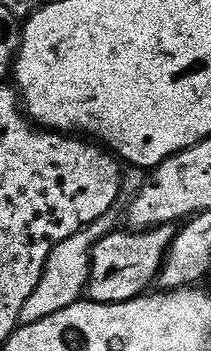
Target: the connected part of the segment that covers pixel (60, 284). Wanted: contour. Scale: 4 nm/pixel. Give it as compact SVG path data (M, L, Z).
M112 214L105 215L84 231L67 237L67 241L63 241L54 249L43 269L43 277L39 281L35 293L31 293L27 305L23 305L20 317L22 324L43 321L43 317L51 317L51 313L59 313L59 309L67 309L86 294L89 286L89 260L93 257L93 246L104 235L108 235L110 231L114 230L113 218Z

